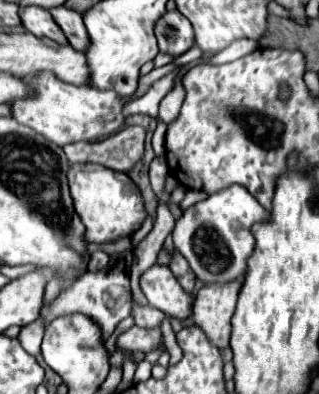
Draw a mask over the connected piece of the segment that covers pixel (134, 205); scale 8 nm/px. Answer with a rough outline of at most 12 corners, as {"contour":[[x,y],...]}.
{"contour":[[74,164],[68,184],[86,240],[132,236],[148,218],[124,172]]}

